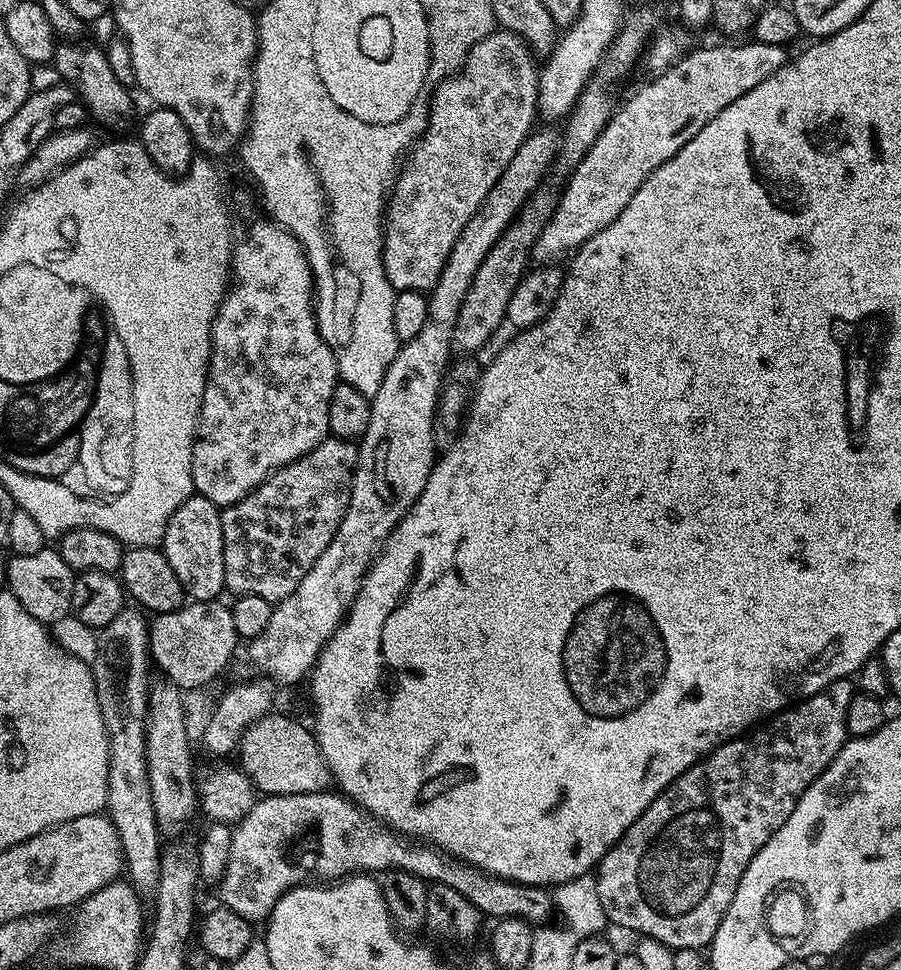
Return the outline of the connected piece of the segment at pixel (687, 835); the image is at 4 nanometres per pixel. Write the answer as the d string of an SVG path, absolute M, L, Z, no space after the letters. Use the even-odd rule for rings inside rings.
M845 678L830 682L830 686L826 686L822 691L815 692L808 699L793 704L791 708L771 717L767 722L726 742L721 748L714 749L704 759L687 768L673 784L666 786L662 790L662 794L658 794L658 798L654 798L654 802L650 802L650 806L646 806L643 814L628 827L626 834L622 834L620 841L600 859L599 865L595 869L596 889L598 899L602 901L605 921L609 925L612 923L617 924L620 928L629 928L630 931L636 932L637 937L654 938L673 950L677 948L707 949L734 898L738 882L742 878L746 866L750 866L754 854L758 854L758 850L762 850L762 846L766 846L766 842L770 842L770 838L779 830L782 822L786 822L786 818L790 818L790 814L794 814L794 806L798 806L798 798L802 798L804 791L819 778L822 770L826 770L826 766L830 766L830 762L834 762L838 750L842 750L842 746L850 738L846 730L846 710L850 706L850 698L855 696L857 691L858 689L851 679Z

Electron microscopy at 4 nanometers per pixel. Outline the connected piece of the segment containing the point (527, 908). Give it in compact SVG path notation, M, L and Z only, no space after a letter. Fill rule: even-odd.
M332 790L285 796L261 795L249 812L232 828L228 861L224 866L224 874L218 881L219 903L234 910L234 914L238 914L243 920L264 922L267 921L268 913L272 911L280 896L289 888L305 883L309 878L315 878L320 882L335 882L352 873L384 874L391 869L409 872L429 885L451 886L452 889L458 890L458 894L470 898L470 902L474 902L474 906L485 917L509 916L524 920L531 926L543 926L554 916L554 900L547 887L539 884L519 884L513 880L504 880L500 876L491 876L464 863L463 860L455 860L441 848L435 848L430 843L421 842L410 836L401 836L400 833L393 832L387 824L353 804L347 796Z

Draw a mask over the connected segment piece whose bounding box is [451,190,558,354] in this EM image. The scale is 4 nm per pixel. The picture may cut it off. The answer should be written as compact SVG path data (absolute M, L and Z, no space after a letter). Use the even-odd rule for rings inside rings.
M544 191L533 192L527 204L520 207L520 212L513 218L512 224L500 235L498 242L490 246L490 254L482 258L482 266L478 266L474 282L470 282L470 290L466 290L466 298L452 327L451 347L456 352L460 351L457 353L476 354L476 351L499 330L500 323L505 323L510 298L518 282L529 269L534 242L538 242L538 234L542 234L546 222L556 208L557 193Z

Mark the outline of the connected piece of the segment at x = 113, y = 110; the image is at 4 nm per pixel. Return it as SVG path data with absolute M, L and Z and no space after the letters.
M84 42L57 43L51 63L55 65L61 81L71 86L79 103L88 109L89 117L108 128L116 128L132 112L132 92L114 78L103 47L80 43Z

